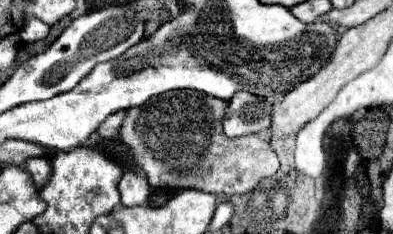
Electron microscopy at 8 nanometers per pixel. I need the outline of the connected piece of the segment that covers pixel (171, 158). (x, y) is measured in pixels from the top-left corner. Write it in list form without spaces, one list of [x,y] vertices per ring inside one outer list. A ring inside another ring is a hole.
[[[176,89],[152,97],[136,109],[128,109],[120,129],[120,141],[132,151],[136,163],[146,171],[152,187],[164,189],[204,189],[214,195],[250,193],[260,179],[272,177],[280,163],[264,137],[230,139],[222,131],[228,101]]]

